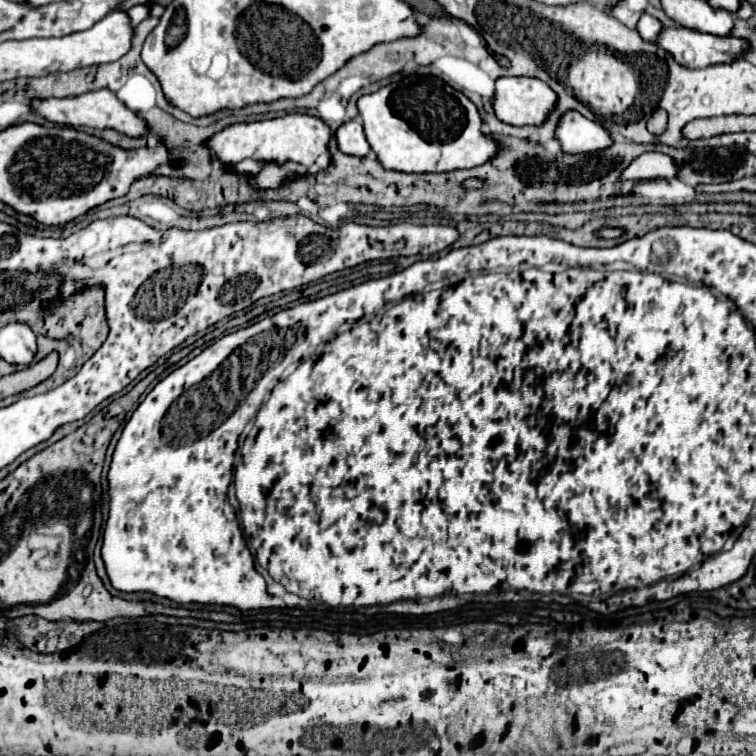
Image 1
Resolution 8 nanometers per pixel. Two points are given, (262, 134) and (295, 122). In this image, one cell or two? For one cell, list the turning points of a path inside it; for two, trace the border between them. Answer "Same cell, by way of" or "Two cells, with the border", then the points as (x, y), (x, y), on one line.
Same cell, by way of (278, 130)

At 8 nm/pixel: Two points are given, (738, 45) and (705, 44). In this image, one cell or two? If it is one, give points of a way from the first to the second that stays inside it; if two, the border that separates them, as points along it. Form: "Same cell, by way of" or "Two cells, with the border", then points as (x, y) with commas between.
Same cell, by way of (730, 54), (718, 56)

